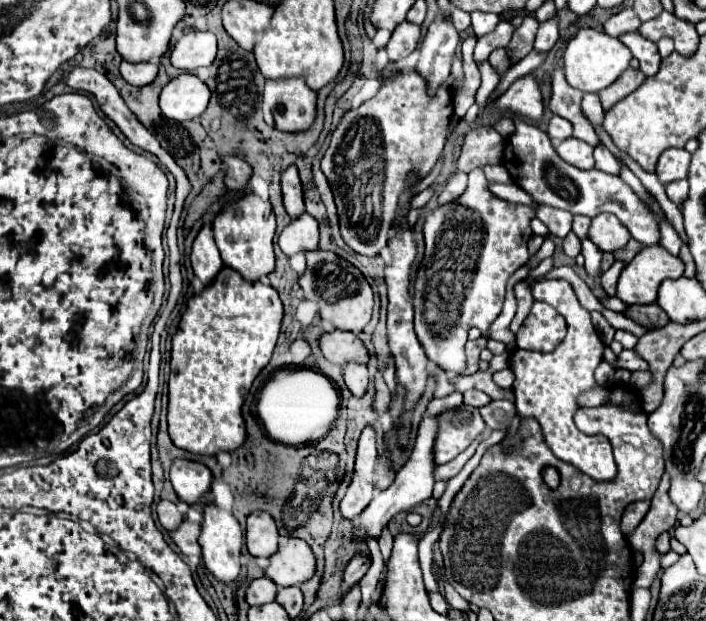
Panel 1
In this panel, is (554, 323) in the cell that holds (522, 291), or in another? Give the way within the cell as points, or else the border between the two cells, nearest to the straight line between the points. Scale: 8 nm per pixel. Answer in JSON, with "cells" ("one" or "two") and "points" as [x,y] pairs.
{"cells":"two","points":[[515,335],[517,335],[519,329],[522,328],[523,322],[529,315],[535,300]]}

